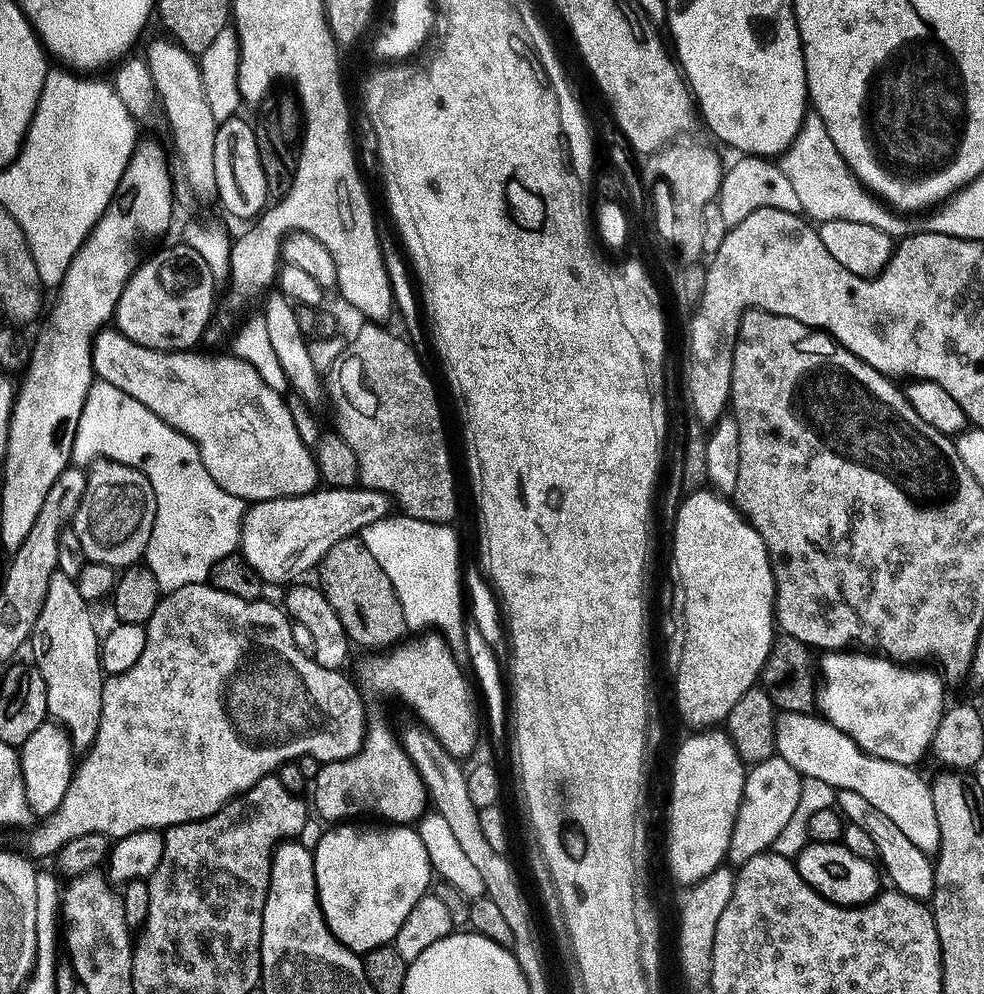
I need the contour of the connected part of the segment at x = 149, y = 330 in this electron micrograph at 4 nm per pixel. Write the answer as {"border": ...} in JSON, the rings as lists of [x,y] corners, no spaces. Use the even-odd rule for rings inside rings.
{"border":[[[187,246],[168,248],[157,254],[153,260],[145,259],[136,269],[132,280],[126,286],[122,298],[116,307],[115,327],[123,336],[130,338],[143,348],[159,352],[186,352],[197,347],[196,344],[208,332],[212,324],[212,315],[216,312],[216,288],[218,282],[206,266],[206,258],[198,254],[198,250]]]}

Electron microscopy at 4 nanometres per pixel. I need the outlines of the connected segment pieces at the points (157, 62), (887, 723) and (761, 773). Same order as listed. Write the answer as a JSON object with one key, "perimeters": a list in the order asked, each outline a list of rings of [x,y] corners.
{"perimeters":[[[[171,39],[156,40],[148,48],[146,61],[153,75],[162,112],[168,115],[172,136],[176,139],[176,150],[184,166],[186,184],[193,197],[213,199],[216,196],[216,175],[214,174],[214,142],[218,119],[212,109],[213,97],[206,90],[200,73],[197,57],[191,56],[181,45]]],[[[845,650],[843,652],[829,652],[821,655],[821,660],[818,660],[818,672],[822,677],[822,683],[818,688],[818,712],[823,719],[828,720],[838,730],[842,730],[842,734],[846,734],[851,738],[856,745],[861,748],[864,753],[874,758],[882,758],[886,762],[894,762],[895,764],[901,764],[907,768],[919,765],[919,760],[929,755],[932,739],[936,736],[936,730],[940,725],[940,717],[944,715],[946,711],[946,703],[944,704],[944,687],[946,687],[946,681],[939,671],[932,670],[933,672],[927,672],[927,667],[924,666],[905,666],[896,663],[895,660],[887,659],[879,654],[869,654],[864,650]]],[[[778,754],[753,767],[744,782],[744,801],[734,822],[734,834],[730,838],[727,863],[733,869],[743,868],[746,862],[772,852],[774,842],[781,837],[786,826],[794,819],[802,800],[805,779]]]]}

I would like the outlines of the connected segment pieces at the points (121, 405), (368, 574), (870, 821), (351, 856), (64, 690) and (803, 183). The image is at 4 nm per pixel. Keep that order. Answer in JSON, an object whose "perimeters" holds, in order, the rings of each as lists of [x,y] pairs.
{"perimeters":[[[[103,382],[93,383],[72,451],[73,465],[91,466],[98,460],[113,460],[130,466],[146,474],[146,478],[150,478],[150,486],[154,486],[158,518],[154,522],[154,534],[146,553],[146,567],[154,570],[154,578],[158,578],[161,593],[177,592],[182,590],[182,586],[209,583],[214,566],[218,566],[222,558],[230,558],[241,551],[240,535],[244,529],[245,501],[234,494],[226,494],[226,490],[222,490],[222,486],[210,478],[210,470],[206,470],[202,454],[190,437],[171,428],[158,414],[142,406],[142,402],[118,390],[118,386]]],[[[360,538],[338,542],[338,546],[334,546],[334,550],[330,550],[330,554],[326,554],[326,558],[320,563],[319,576],[318,587],[320,591],[323,592],[326,602],[330,602],[330,606],[334,606],[334,614],[338,614],[349,641],[355,647],[357,644],[360,648],[370,648],[368,650],[376,654],[381,650],[395,648],[409,635],[410,629],[404,614],[404,608],[395,592],[393,582],[390,582],[385,570],[382,570],[377,559],[374,558],[373,554],[370,554]]],[[[842,791],[837,793],[837,809],[840,814],[844,816],[844,818],[853,826],[858,828],[862,828],[862,830],[866,831],[868,836],[872,837],[874,844],[878,848],[878,860],[882,865],[884,863],[883,871],[886,873],[888,871],[888,876],[892,879],[891,887],[895,889],[895,891],[901,892],[902,894],[906,894],[910,898],[914,898],[915,900],[919,900],[921,902],[931,901],[932,895],[936,892],[936,870],[934,867],[933,857],[928,856],[922,850],[918,850],[918,846],[914,844],[906,836],[906,834],[902,833],[902,830],[899,829],[897,825],[890,818],[887,818],[886,814],[879,813],[874,806],[870,805],[870,802],[866,800],[862,795],[857,794],[853,791]]],[[[336,826],[333,827],[336,828],[333,832],[332,829],[325,831],[322,842],[317,846],[314,853],[316,858],[316,885],[318,886],[318,894],[320,895],[320,909],[330,926],[330,930],[334,934],[334,938],[338,938],[338,942],[342,942],[342,946],[346,946],[352,952],[367,954],[379,948],[389,947],[395,941],[398,931],[402,930],[403,923],[406,922],[406,919],[410,918],[411,911],[431,891],[434,882],[434,873],[429,858],[429,851],[426,850],[425,843],[422,842],[419,831],[406,826],[376,826],[380,828],[356,827],[360,826]]],[[[59,570],[50,578],[48,593],[32,630],[31,659],[46,678],[48,715],[68,733],[72,750],[86,754],[98,738],[106,677],[100,667],[101,633],[96,633],[90,604],[79,593],[77,581]]],[[[809,114],[805,118],[798,138],[782,157],[782,167],[799,195],[809,221],[820,224],[834,220],[863,222],[865,226],[874,226],[874,230],[882,230],[893,238],[899,237],[905,231],[904,224],[900,221],[903,219],[890,210],[887,204],[873,196],[852,173],[846,158],[838,154],[838,146],[834,146],[834,138],[830,138],[830,130],[826,130],[826,122],[822,122],[820,116]]]]}

